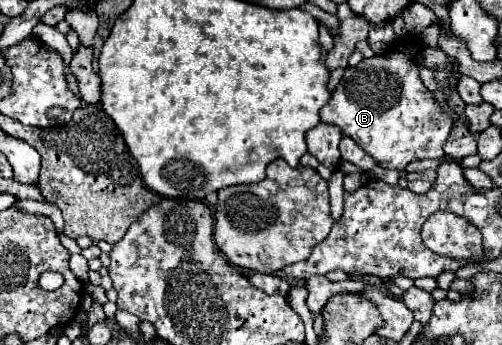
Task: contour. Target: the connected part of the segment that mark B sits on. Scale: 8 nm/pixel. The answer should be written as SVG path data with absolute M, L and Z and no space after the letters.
M407 35L407 37L397 39L395 45L389 47L385 53L373 55L371 59L363 59L357 67L349 67L345 71L345 79L335 87L331 101L321 109L323 123L341 127L341 131L347 137L359 141L357 145L365 153L369 153L377 165L385 169L403 171L411 161L417 161L417 159L441 159L445 155L443 145L453 127L453 119L437 105L435 95L423 85L419 77L417 59L415 59L417 53L419 53L417 37Z

